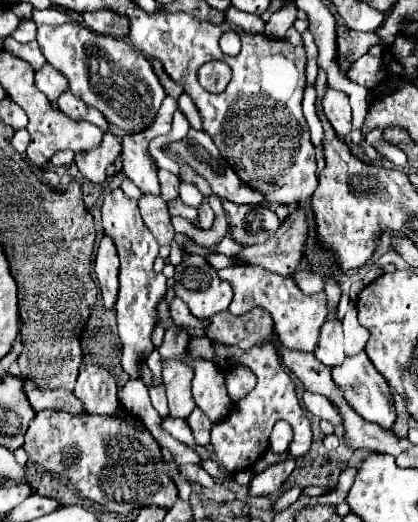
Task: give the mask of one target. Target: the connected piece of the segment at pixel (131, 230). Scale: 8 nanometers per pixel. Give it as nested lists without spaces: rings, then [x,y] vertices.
[[[120,188],[108,192],[102,204],[102,224],[104,224],[104,232],[116,242],[120,256],[120,290],[114,308],[118,314],[118,334],[124,346],[122,368],[130,378],[138,378],[138,368],[140,368],[138,358],[154,350],[150,336],[154,326],[158,324],[156,306],[166,294],[168,280],[164,274],[156,274],[152,270],[152,264],[158,258],[158,242],[154,242],[154,236],[150,234],[150,230],[146,230],[146,224],[138,214],[136,200],[124,196]]]

